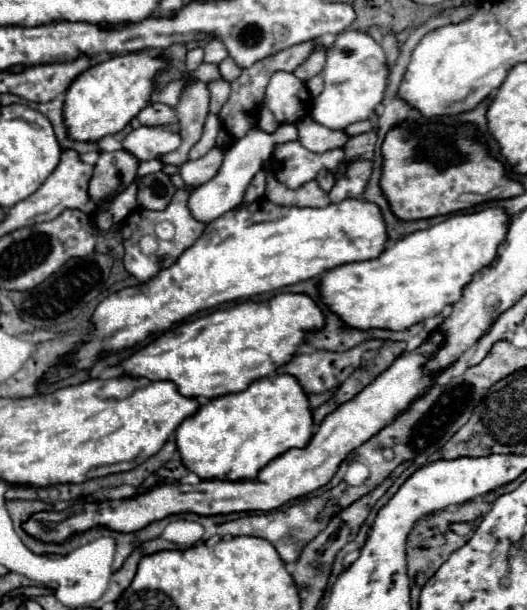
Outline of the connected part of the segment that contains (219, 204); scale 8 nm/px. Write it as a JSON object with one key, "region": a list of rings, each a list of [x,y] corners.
{"region":[[[282,124],[274,134],[266,134],[266,132],[262,132],[262,130],[256,126],[256,128],[252,128],[244,138],[236,140],[236,142],[226,150],[218,174],[216,174],[212,180],[208,180],[206,184],[198,186],[198,188],[190,194],[188,206],[190,206],[192,214],[194,214],[194,218],[198,218],[200,222],[208,224],[208,222],[220,218],[222,214],[230,212],[232,208],[236,208],[236,206],[244,200],[244,192],[246,192],[250,180],[254,178],[254,174],[260,172],[260,170],[262,170],[262,164],[272,158],[274,144],[282,144],[282,142],[296,140],[296,138],[298,138],[296,126],[294,126],[294,124]]]}

